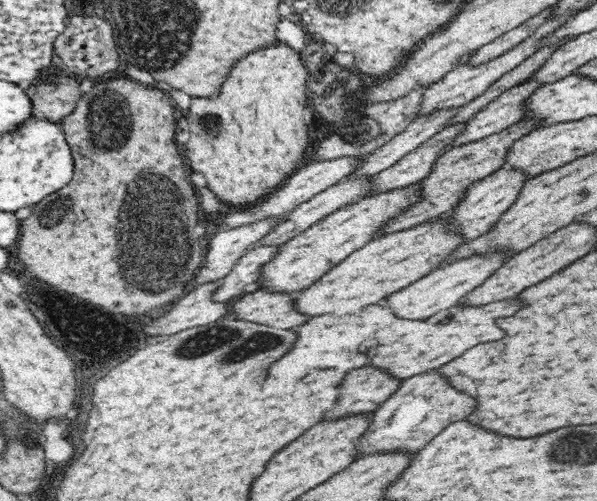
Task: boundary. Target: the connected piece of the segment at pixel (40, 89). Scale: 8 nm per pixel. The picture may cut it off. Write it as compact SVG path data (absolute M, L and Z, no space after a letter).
M50 68L50 73L40 76L34 83L36 93L29 96L33 115L58 123L74 111L82 95L79 83L74 76Z

